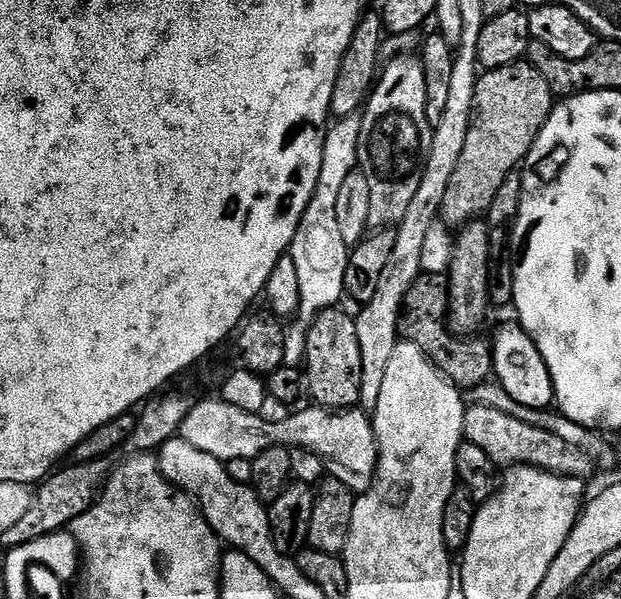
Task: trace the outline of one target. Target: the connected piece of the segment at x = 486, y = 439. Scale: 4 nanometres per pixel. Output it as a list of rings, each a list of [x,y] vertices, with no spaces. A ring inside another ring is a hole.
[[[470,406],[464,416],[464,438],[484,448],[484,452],[488,452],[494,462],[506,468],[532,466],[535,470],[559,474],[561,470],[566,470],[566,466],[570,466],[570,462],[574,462],[574,458],[570,458],[570,450],[566,450],[566,442],[560,440],[560,436],[524,420],[516,420],[516,416],[500,412],[500,408]]]

